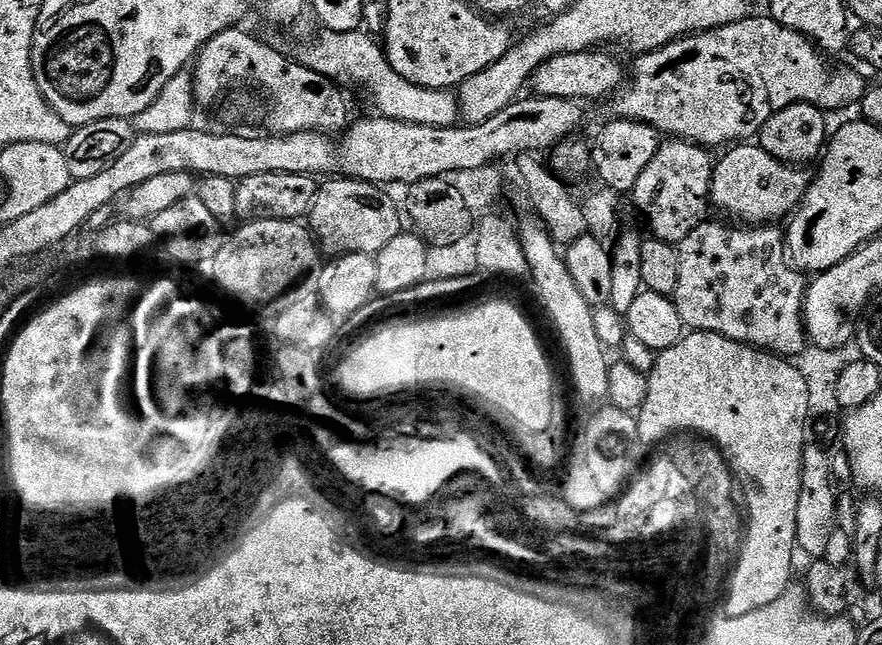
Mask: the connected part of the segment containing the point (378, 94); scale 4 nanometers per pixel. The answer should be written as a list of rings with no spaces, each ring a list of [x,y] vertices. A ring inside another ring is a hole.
[[[320,30],[313,44],[308,44],[298,53],[300,63],[310,70],[336,81],[341,86],[364,84],[364,88],[376,99],[375,111],[381,116],[422,126],[451,128],[461,119],[458,96],[455,91],[442,88],[423,88],[406,82],[394,66],[390,66],[388,55],[381,41],[364,30],[354,32],[329,32]]]

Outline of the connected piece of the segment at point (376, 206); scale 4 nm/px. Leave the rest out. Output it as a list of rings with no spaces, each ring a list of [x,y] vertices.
[[[328,178],[316,189],[310,228],[317,241],[325,249],[333,248],[333,253],[361,252],[375,257],[382,246],[387,246],[402,231],[402,214],[399,209],[396,210],[396,203],[379,184],[367,184],[364,180],[351,178]]]

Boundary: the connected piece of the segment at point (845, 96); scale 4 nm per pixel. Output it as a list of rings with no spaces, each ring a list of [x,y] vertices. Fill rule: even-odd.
[[[752,14],[743,20],[739,20],[737,24],[715,28],[709,32],[697,32],[694,36],[682,36],[678,40],[670,41],[670,43],[658,50],[637,55],[635,57],[636,65],[630,68],[630,75],[627,77],[626,83],[619,92],[611,97],[610,103],[612,103],[613,110],[616,111],[613,113],[619,119],[646,122],[650,126],[654,126],[665,137],[690,140],[693,144],[701,146],[713,146],[712,144],[724,143],[724,145],[732,146],[737,142],[744,142],[749,138],[755,137],[759,133],[760,127],[774,114],[778,114],[778,110],[782,110],[791,104],[812,104],[815,108],[825,110],[844,108],[847,104],[852,104],[852,106],[859,105],[866,91],[866,83],[864,84],[863,78],[858,73],[851,72],[848,68],[832,69],[830,65],[824,64],[823,59],[825,60],[825,57],[820,49],[808,37],[803,36],[800,32],[790,30],[786,26],[782,26],[767,14],[761,14],[761,16]]]

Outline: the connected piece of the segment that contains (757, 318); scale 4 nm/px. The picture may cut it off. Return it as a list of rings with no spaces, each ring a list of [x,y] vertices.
[[[701,222],[701,224],[683,240],[683,242],[678,245],[678,290],[676,291],[676,295],[674,297],[676,301],[676,309],[678,310],[678,314],[682,318],[682,322],[684,323],[685,329],[694,331],[694,332],[713,332],[714,334],[722,334],[726,338],[730,338],[734,342],[738,342],[739,344],[748,344],[751,348],[759,348],[765,352],[770,352],[778,356],[782,356],[785,358],[796,358],[792,356],[796,356],[800,351],[803,350],[804,344],[806,345],[806,333],[804,330],[804,293],[806,291],[806,276],[803,272],[797,272],[795,268],[792,267],[789,257],[786,255],[786,236],[783,231],[780,232],[779,227],[776,226],[737,226],[732,222],[724,222],[728,224],[708,224],[709,222]]]

